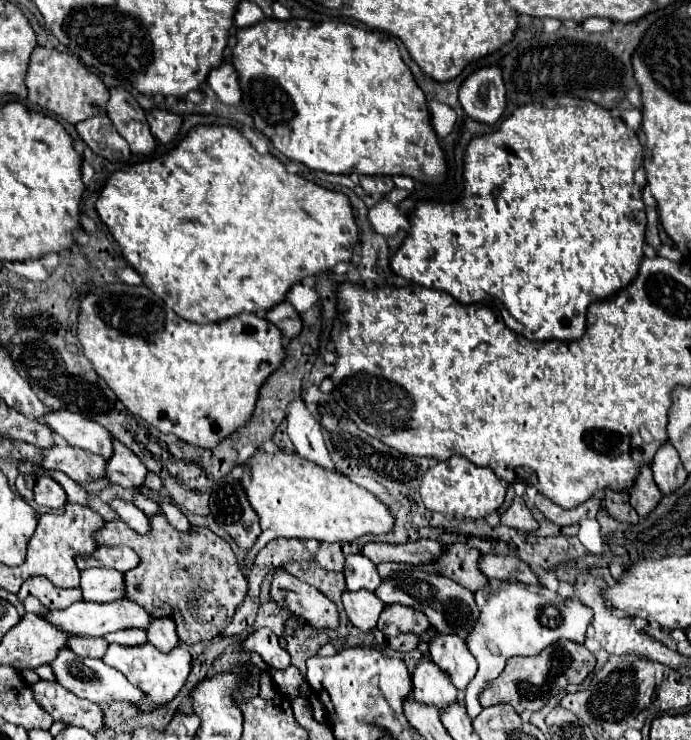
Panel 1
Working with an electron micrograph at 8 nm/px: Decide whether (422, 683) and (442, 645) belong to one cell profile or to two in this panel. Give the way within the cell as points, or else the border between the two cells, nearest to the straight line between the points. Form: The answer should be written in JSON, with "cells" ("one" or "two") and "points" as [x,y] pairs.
{"cells":"two","points":[[430,657],[430,659],[446,674],[446,677],[450,680],[450,683],[453,683],[453,686],[457,688],[458,691]]}

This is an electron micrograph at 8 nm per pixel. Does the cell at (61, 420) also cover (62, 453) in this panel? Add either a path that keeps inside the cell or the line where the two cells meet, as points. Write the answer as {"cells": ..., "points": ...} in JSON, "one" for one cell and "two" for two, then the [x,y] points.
{"cells":"two","points":[[61,441],[69,443],[71,446],[82,448],[83,450],[92,452],[93,454],[98,454],[107,461]]}

